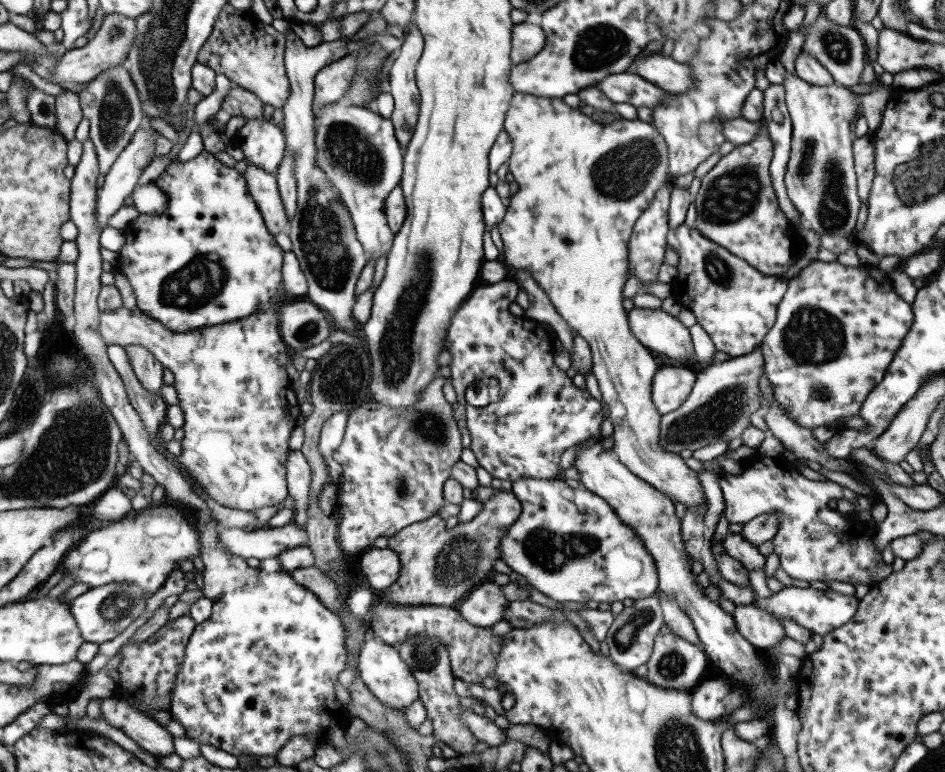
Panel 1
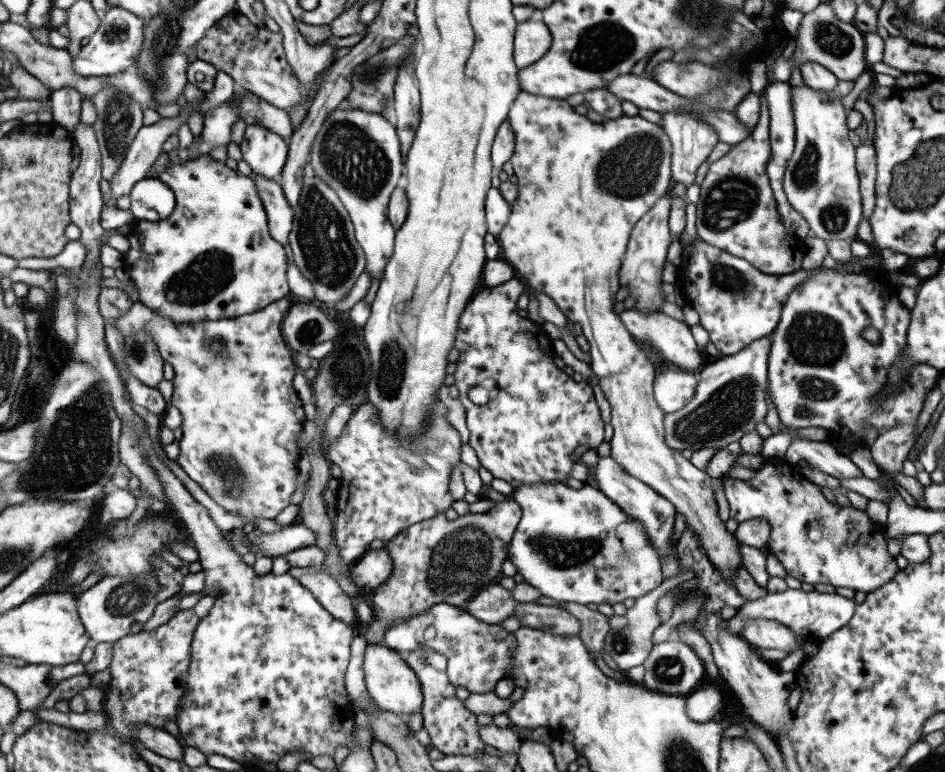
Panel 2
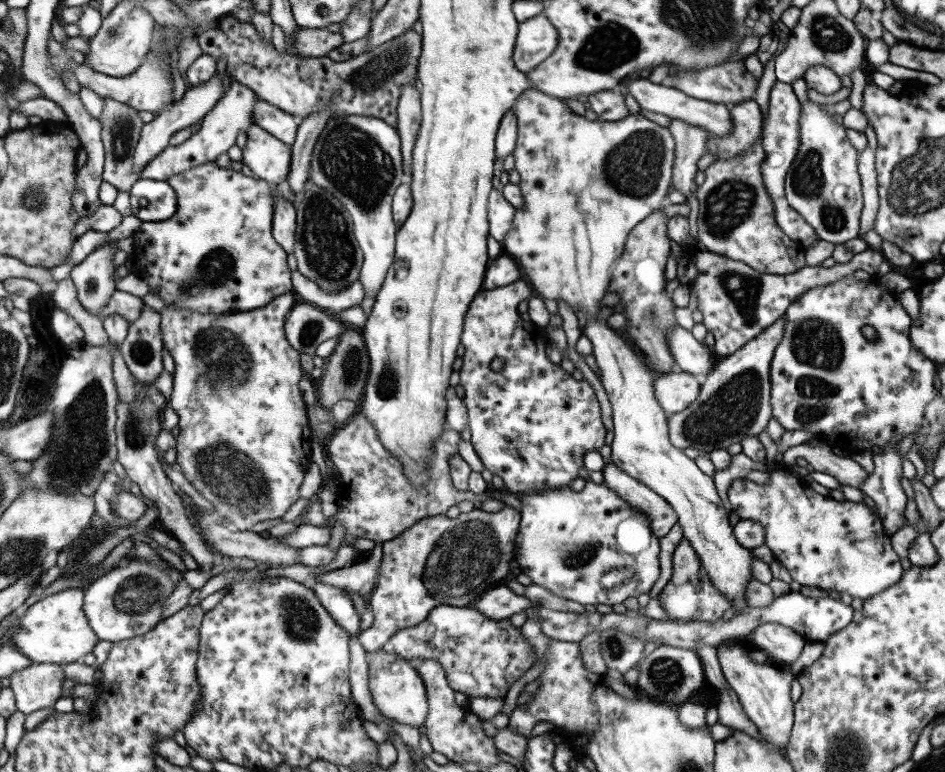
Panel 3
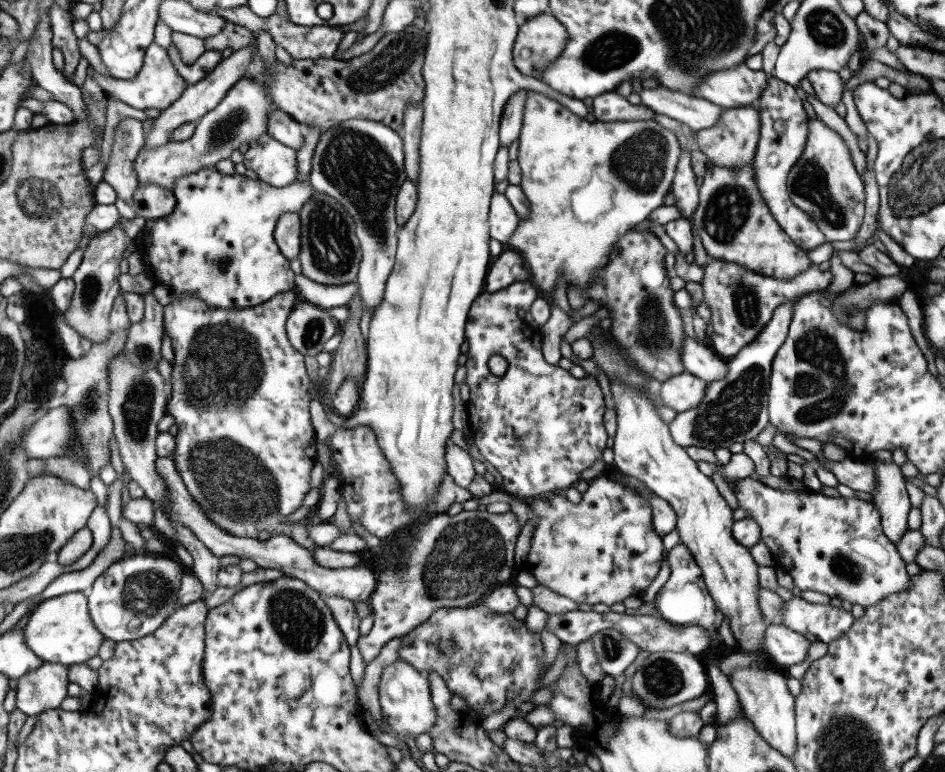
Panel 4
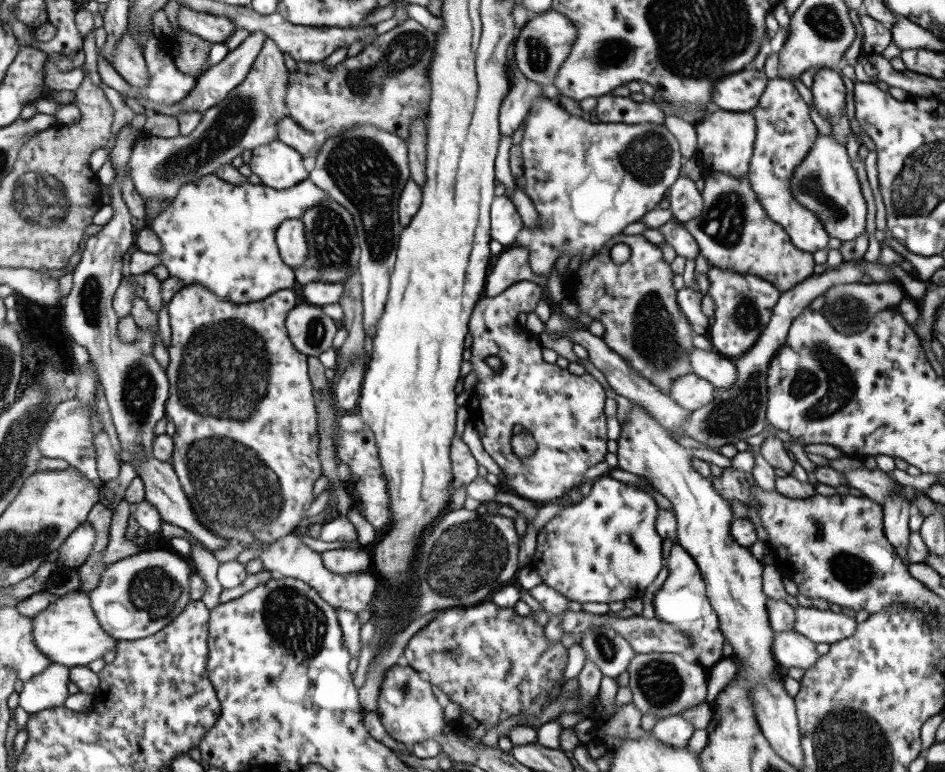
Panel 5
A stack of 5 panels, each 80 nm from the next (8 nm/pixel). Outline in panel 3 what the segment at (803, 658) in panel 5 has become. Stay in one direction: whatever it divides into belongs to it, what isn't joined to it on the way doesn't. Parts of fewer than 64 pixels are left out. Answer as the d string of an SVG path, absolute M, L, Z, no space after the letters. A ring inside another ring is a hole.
M761 623L747 636L748 646L765 651L769 662L777 666L793 663L805 642L794 630L775 623Z

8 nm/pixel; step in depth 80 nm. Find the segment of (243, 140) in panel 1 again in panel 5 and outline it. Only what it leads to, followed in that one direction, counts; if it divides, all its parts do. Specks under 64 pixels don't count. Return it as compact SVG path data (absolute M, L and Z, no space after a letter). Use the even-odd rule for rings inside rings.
M277 139L262 144L260 147L252 148L247 166L255 176L259 177L262 186L277 190L292 188L299 182L308 179L308 172L303 168L301 154Z

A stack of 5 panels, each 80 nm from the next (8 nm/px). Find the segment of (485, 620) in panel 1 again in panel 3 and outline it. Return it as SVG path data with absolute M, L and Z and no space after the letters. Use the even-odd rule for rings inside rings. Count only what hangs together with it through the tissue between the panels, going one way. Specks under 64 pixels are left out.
M502 584L477 596L471 606L477 612L483 613L483 616L493 620L509 618L511 614L526 612L534 607L528 598L516 595L509 587Z

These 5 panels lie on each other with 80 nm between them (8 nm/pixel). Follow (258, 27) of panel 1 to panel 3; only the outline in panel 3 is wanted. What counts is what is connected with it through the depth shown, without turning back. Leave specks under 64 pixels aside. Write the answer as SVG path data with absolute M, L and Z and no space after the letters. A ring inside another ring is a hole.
M227 14L217 19L217 24L209 30L205 30L196 36L197 44L202 54L212 56L216 61L225 58L227 74L232 81L250 88L259 99L285 111L295 117L297 121L309 116L318 108L324 108L330 104L330 114L343 116L344 114L357 114L359 116L373 116L385 121L389 126L396 127L396 106L404 84L418 86L416 80L416 68L421 49L421 36L413 30L403 32L397 38L391 38L367 52L346 61L335 62L329 57L296 57L286 53L278 53L273 48L271 40L263 41L255 31L251 22L241 22Z

